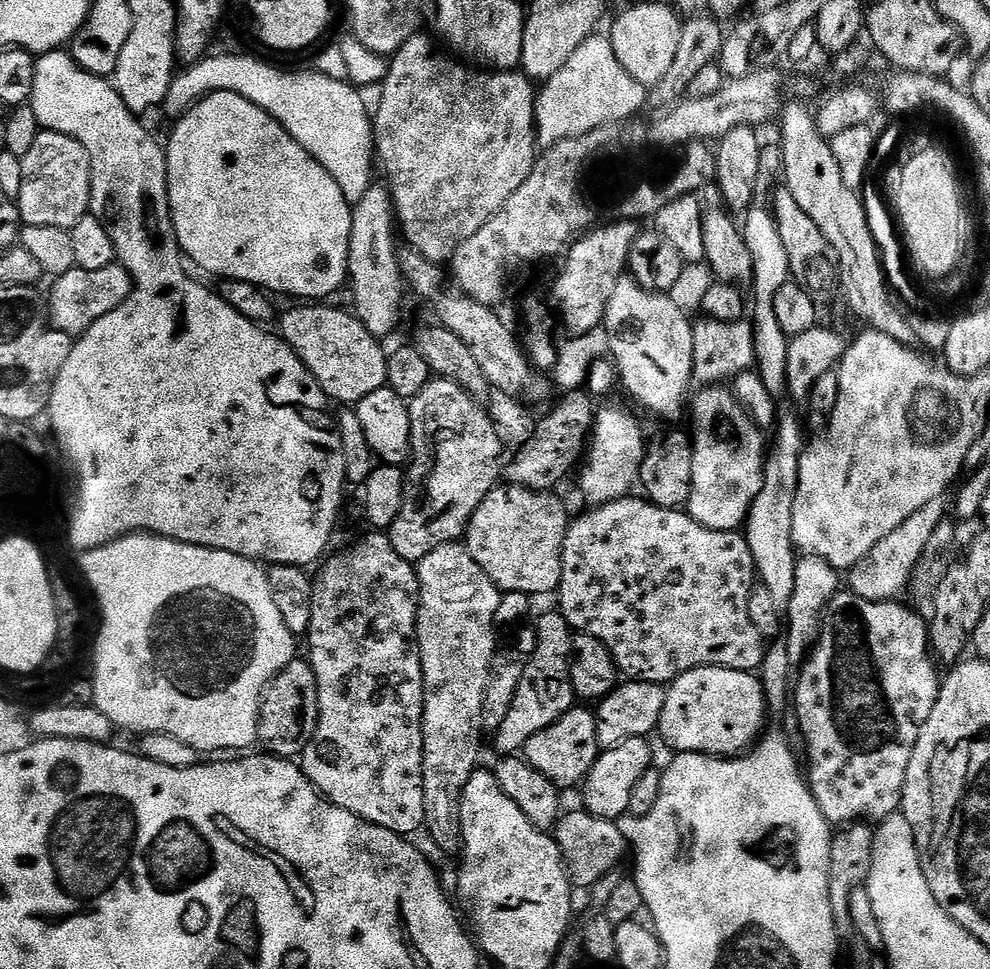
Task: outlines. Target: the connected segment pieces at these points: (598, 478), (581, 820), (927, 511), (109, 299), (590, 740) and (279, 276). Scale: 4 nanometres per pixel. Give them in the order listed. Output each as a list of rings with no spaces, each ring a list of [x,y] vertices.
[[[604,408],[601,412],[599,409],[592,422],[586,455],[579,465],[580,492],[589,500],[587,503],[595,506],[629,495],[640,479],[640,463],[645,447],[646,436],[640,433],[639,422],[626,409]]]
[[[583,810],[565,811],[556,822],[554,839],[560,848],[560,857],[564,860],[571,887],[576,890],[593,888],[603,876],[617,871],[621,867],[619,864],[624,852],[626,856],[623,827],[617,821],[603,820]]]
[[[943,499],[931,500],[922,506],[922,510],[914,510],[898,530],[890,530],[886,538],[870,550],[853,568],[847,569],[846,588],[858,598],[867,600],[896,600],[899,592],[910,584],[913,579],[913,572],[919,563],[923,551],[926,550],[926,542],[933,535],[938,524],[946,518]]]
[[[119,262],[102,266],[100,270],[88,271],[74,267],[53,284],[55,286],[48,297],[46,310],[49,325],[73,338],[84,335],[94,322],[110,314],[110,310],[122,306],[122,302],[126,302],[132,293],[132,275]]]
[[[574,706],[566,714],[562,714],[546,730],[538,730],[530,742],[522,750],[522,759],[541,772],[550,782],[561,790],[583,785],[588,771],[594,766],[596,757],[601,751],[600,743],[596,738],[596,718],[584,706]]]
[[[209,92],[207,96],[196,101],[183,116],[175,121],[176,129],[172,132],[168,144],[166,140],[166,155],[168,157],[168,205],[170,206],[170,214],[172,215],[172,225],[176,231],[176,241],[180,244],[180,251],[185,257],[189,256],[194,263],[200,268],[205,268],[208,272],[213,272],[216,278],[225,280],[241,280],[242,282],[250,282],[257,284],[259,288],[267,290],[269,293],[289,292],[292,296],[301,296],[304,302],[320,302],[324,296],[332,296],[340,287],[345,287],[348,280],[348,251],[350,250],[350,230],[352,229],[352,209],[353,205],[349,204],[346,194],[342,194],[342,186],[338,186],[338,182],[334,182],[334,178],[330,178],[330,174],[326,174],[326,170],[321,166],[311,154],[301,146],[300,143],[292,137],[288,131],[275,120],[269,112],[262,110],[258,106],[254,106],[254,102],[250,102],[246,98],[242,98],[233,92]]]

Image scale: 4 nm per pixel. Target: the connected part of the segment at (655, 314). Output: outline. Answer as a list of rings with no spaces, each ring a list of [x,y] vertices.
[[[621,275],[610,294],[610,302],[604,311],[602,321],[603,331],[606,330],[606,340],[617,370],[617,377],[627,392],[648,411],[666,419],[676,419],[684,410],[684,396],[688,386],[692,384],[693,364],[693,330],[691,319],[687,319],[679,306],[668,294],[651,292],[633,280],[631,275]]]

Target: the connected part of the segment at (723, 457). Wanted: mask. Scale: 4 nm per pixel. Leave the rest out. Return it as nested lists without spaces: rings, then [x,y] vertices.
[[[704,386],[690,400],[692,428],[692,485],[686,511],[693,520],[710,530],[732,534],[748,518],[754,498],[764,485],[766,440],[752,417],[724,386]]]

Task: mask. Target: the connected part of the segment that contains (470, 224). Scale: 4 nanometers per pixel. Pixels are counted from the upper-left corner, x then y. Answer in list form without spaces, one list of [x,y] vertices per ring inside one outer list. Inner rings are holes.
[[[424,34],[410,37],[391,57],[388,75],[382,81],[381,106],[374,115],[374,152],[388,175],[386,184],[392,194],[399,231],[402,236],[404,231],[411,251],[437,262],[451,261],[458,246],[466,238],[474,238],[492,215],[502,210],[506,198],[530,178],[538,155],[538,92],[533,81],[516,70],[477,70],[452,60],[439,56]]]

